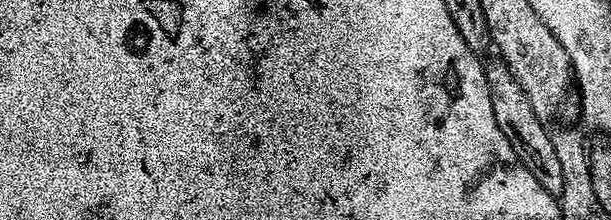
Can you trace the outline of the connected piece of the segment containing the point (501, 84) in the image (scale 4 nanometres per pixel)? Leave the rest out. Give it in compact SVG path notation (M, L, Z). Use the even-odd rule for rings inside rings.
M495 59L491 65L487 64L485 70L486 82L492 95L492 107L500 131L504 131L508 143L512 143L518 158L525 163L528 171L532 171L532 175L536 175L540 185L552 194L561 194L563 173L560 171L560 161L556 157L556 150L552 147L547 132L540 127L540 122L532 111L532 105L528 101L528 95L524 93L524 88L517 82L506 62L501 59Z

